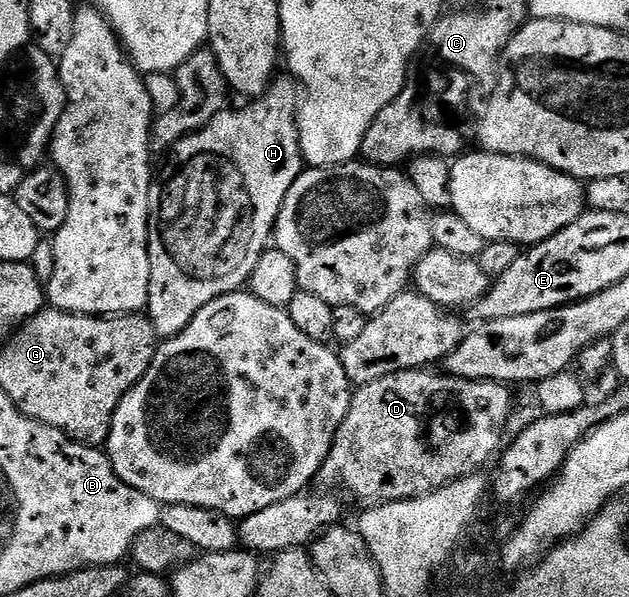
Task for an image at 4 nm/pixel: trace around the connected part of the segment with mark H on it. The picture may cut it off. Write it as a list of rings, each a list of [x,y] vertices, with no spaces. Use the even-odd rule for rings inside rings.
[[[285,78],[275,79],[270,87],[266,89],[264,95],[251,99],[243,108],[231,107],[229,110],[223,110],[208,122],[198,132],[188,134],[176,142],[172,151],[169,153],[170,161],[162,168],[162,173],[157,173],[156,183],[150,189],[150,229],[148,230],[148,254],[150,255],[150,303],[148,305],[148,315],[150,321],[154,323],[154,330],[159,337],[169,338],[180,334],[188,322],[208,302],[212,302],[218,296],[223,296],[229,292],[237,292],[249,281],[252,270],[256,270],[256,262],[271,247],[274,226],[278,223],[278,215],[282,209],[284,198],[288,190],[292,190],[292,182],[304,170],[304,161],[302,158],[302,147],[298,141],[298,109],[300,107],[300,88],[293,79]]]

